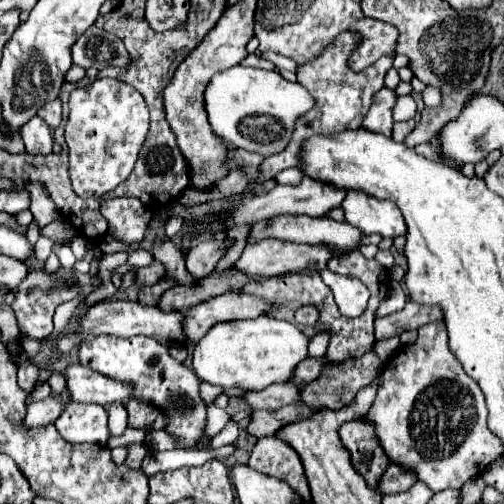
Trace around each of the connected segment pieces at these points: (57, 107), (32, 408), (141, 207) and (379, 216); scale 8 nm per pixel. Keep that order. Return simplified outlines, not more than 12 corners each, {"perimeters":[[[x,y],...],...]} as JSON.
{"perimeters":[[[61,100],[47,102],[39,116],[51,126],[61,124]],[[67,388],[29,404],[25,426],[47,426],[71,404]],[[139,198],[103,200],[108,234],[142,240],[151,212]],[[347,192],[345,220],[365,234],[405,234],[399,208]]]}

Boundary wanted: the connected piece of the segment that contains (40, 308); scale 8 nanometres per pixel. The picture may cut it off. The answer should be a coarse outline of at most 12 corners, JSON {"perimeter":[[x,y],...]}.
{"perimeter":[[35,268],[11,304],[23,338],[47,340],[55,308],[103,286],[101,276]]}

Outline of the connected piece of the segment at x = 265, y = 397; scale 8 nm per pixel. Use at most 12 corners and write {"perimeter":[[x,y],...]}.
{"perimeter":[[295,384],[245,392],[253,410],[277,410],[299,400]]}

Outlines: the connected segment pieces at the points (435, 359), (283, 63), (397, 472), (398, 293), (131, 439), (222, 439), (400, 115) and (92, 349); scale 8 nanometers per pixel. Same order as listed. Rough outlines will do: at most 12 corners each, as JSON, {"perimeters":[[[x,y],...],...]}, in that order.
{"perimeters":[[[443,320],[383,364],[387,458],[433,492],[503,456]],[[261,54],[261,58],[271,60],[279,70],[287,68],[297,72],[295,60],[283,54]],[[391,464],[379,488],[383,494],[409,490],[417,480]],[[392,281],[393,289],[375,313],[383,317],[401,310],[407,298],[401,285]],[[128,427],[121,436],[111,437],[111,450],[129,443],[142,443],[146,432]],[[233,420],[211,440],[213,448],[235,444],[238,424]],[[399,96],[393,120],[415,118],[417,104],[411,96]],[[97,336],[77,356],[165,408],[185,448],[207,424],[199,378],[147,336]]]}

